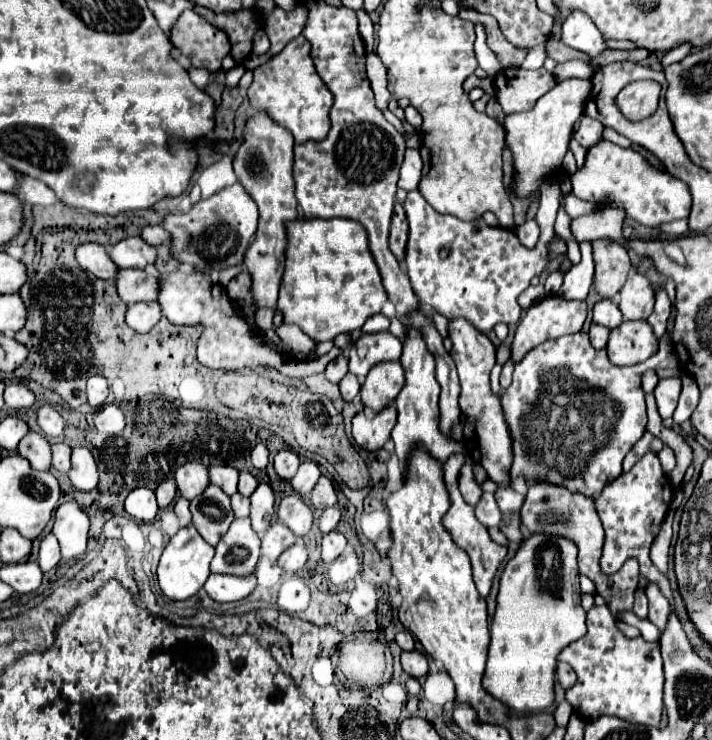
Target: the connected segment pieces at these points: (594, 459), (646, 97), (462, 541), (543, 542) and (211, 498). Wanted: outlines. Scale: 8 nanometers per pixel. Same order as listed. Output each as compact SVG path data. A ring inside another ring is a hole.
M583 331L541 343L539 347L531 349L519 363L515 363L513 383L501 395L501 405L511 431L515 453L511 479L523 475L527 483L559 483L569 491L579 491L579 495L597 499L599 491L603 491L603 487L611 483L611 479L621 475L623 457L645 433L647 415L641 375L647 369L661 367L679 367L677 355L671 347L671 331L665 331L659 341L659 351L651 359L633 367L611 365L605 349L593 349L587 333ZM563 373L571 373L577 379L577 385L569 385L569 379L557 379L563 377ZM551 403L567 403L571 407L571 417L569 407L561 417L555 417L555 409L549 409ZM575 403L583 403L581 407L585 409L587 403L597 403L597 429L589 427L585 419L581 423L575 423ZM541 445L551 447L543 449ZM535 453L539 455L539 461L535 461Z
M633 81L617 95L617 105L627 119L639 121L655 113L659 91L661 85L655 81Z
M451 455L445 465L443 465L443 479L445 479L445 485L447 485L447 491L449 491L449 497L451 497L451 509L447 511L443 523L445 527L451 531L455 543L459 543L459 547L463 547L469 557L471 557L471 567L473 567L473 579L475 579L475 585L479 589L479 593L483 597L487 597L489 589L491 589L491 583L493 583L493 575L497 573L503 557L507 555L507 547L503 545L497 545L489 533L487 533L487 527L483 523L479 523L479 519L475 517L475 509L471 505L467 505L457 489L457 475L459 475L459 469L461 465L465 463L465 455Z
M529 535L501 573L483 677L485 691L517 713L545 711L555 697L553 681L559 651L585 633L575 543L561 535Z
M209 485L199 497L191 501L191 513L193 525L211 547L219 543L235 519L231 511L231 499L217 485Z

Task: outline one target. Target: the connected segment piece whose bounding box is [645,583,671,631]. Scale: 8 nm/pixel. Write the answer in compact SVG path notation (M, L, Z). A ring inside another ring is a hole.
M649 583L645 593L647 593L647 599L649 599L649 621L655 623L663 631L665 623L667 623L667 615L671 611L669 601L663 597L657 583Z

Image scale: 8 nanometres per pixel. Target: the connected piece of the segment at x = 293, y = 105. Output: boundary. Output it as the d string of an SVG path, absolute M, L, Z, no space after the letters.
M303 35L289 41L281 53L257 67L253 73L253 83L247 89L253 111L267 111L273 121L287 127L295 137L295 145L305 141L323 141L327 137L333 95L323 79L317 75L311 59L311 45Z

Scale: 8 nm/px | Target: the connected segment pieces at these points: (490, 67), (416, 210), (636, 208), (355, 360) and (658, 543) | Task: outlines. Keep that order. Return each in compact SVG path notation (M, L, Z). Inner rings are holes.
M475 25L475 33L477 33L477 41L475 41L475 57L477 57L477 63L479 63L479 67L489 75L489 77L493 77L493 75L497 75L499 73L499 69L501 69L501 65L499 65L499 61L497 61L497 57L493 55L493 51L487 47L487 43L485 43L485 39L487 39L487 33L485 33L485 25Z
M557 183L541 185L541 205L537 213L541 235L539 243L527 249L511 229L489 227L483 219L461 221L453 215L441 215L419 195L419 189L409 191L403 203L409 221L405 265L417 299L447 319L469 319L483 333L497 323L519 323L523 309L517 297L549 263L547 243L555 233L553 223L559 209L559 195L561 189Z
M605 139L587 151L585 165L571 175L571 185L573 195L579 195L581 199L605 205L623 205L627 209L627 219L645 227L659 227L689 217L691 211L691 193L683 181L651 167L637 151L615 147Z
M391 331L361 335L355 347L349 351L349 371L357 375L361 381L369 373L369 369L383 361L399 361L403 351L403 343Z
M674 510L667 512L663 525L661 525L661 531L659 531L659 537L651 545L651 561L659 571L663 571L663 575L667 575L667 567L669 567L669 545L672 542L672 521L675 515L673 513L675 513Z

